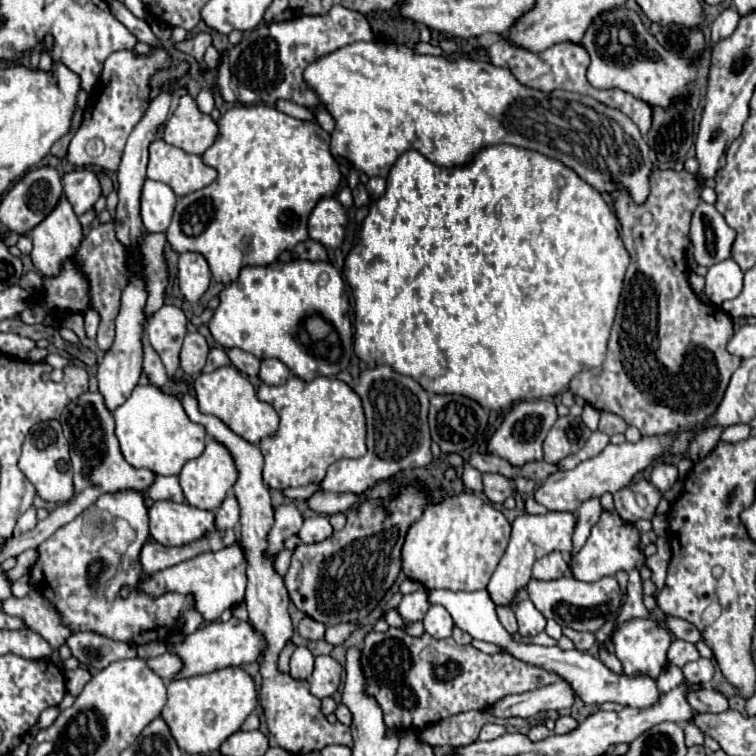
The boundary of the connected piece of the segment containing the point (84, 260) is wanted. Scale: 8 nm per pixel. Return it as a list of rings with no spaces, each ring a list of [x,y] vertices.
[[[100,224],[90,230],[90,234],[82,240],[82,246],[76,252],[76,262],[90,282],[90,298],[92,308],[100,312],[100,328],[98,328],[98,346],[100,350],[108,350],[114,340],[114,314],[118,314],[122,286],[126,286],[126,248],[116,240],[114,224]]]

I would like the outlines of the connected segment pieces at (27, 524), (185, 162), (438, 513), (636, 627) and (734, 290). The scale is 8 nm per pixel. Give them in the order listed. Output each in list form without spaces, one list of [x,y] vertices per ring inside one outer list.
[[[30,506],[20,518],[18,518],[18,522],[16,522],[16,528],[14,528],[14,534],[18,536],[20,532],[28,532],[30,528],[34,528],[36,526],[36,508],[34,506]]]
[[[156,138],[148,152],[148,178],[168,184],[178,198],[196,192],[216,180],[216,170],[206,166],[200,156],[170,146],[162,138]]]
[[[474,494],[450,496],[442,506],[424,510],[406,534],[402,546],[402,572],[422,586],[448,590],[484,590],[510,540],[510,522],[488,502]]]
[[[652,618],[628,620],[628,622],[620,624],[620,628],[612,636],[612,644],[616,648],[616,656],[622,662],[624,672],[626,674],[646,672],[652,678],[658,678],[658,674],[664,670],[664,666],[666,666],[666,652],[668,652],[670,642],[672,642],[672,636],[666,630],[666,626],[662,626],[660,622],[656,622]]]
[[[732,258],[724,260],[724,262],[718,262],[712,268],[708,268],[704,292],[716,306],[720,306],[722,302],[732,300],[740,294],[742,276],[744,274],[742,274],[740,266]]]

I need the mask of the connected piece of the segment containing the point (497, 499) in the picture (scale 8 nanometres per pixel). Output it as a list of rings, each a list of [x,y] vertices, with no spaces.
[[[482,474],[482,484],[484,484],[484,494],[488,496],[490,502],[502,504],[508,496],[514,494],[512,480],[502,476],[502,474]]]

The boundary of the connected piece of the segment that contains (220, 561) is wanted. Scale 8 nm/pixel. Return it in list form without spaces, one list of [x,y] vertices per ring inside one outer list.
[[[236,540],[232,546],[226,546],[218,552],[198,554],[192,560],[186,560],[178,566],[172,566],[154,576],[148,576],[144,582],[138,584],[138,590],[146,592],[150,596],[162,596],[164,592],[192,594],[196,600],[196,610],[204,616],[206,622],[214,622],[220,618],[220,614],[226,608],[232,608],[234,604],[240,604],[244,600],[244,590],[246,590],[244,548],[240,546],[240,540]]]

